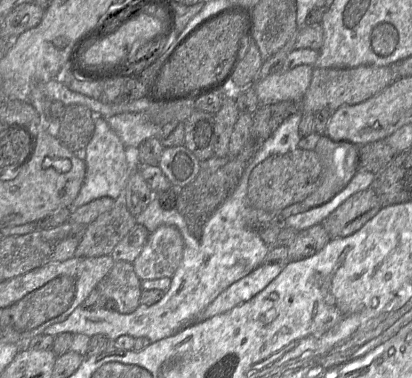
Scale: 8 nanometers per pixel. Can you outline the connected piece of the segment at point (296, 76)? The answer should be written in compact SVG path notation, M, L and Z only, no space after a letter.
M299 65L258 79L253 88L260 106L278 102L300 102L312 79L313 67Z

